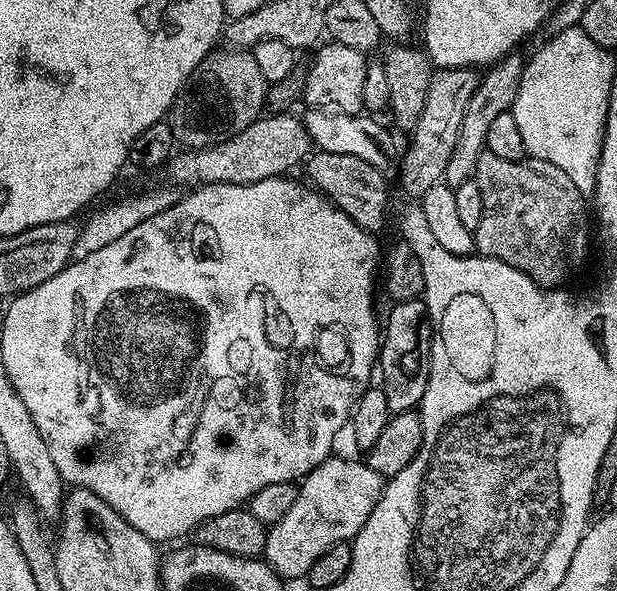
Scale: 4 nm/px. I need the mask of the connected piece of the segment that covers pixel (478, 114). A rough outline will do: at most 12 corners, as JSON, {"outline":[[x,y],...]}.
{"outline":[[498,60],[479,78],[444,176],[474,178],[488,128],[513,108],[527,60]]}

